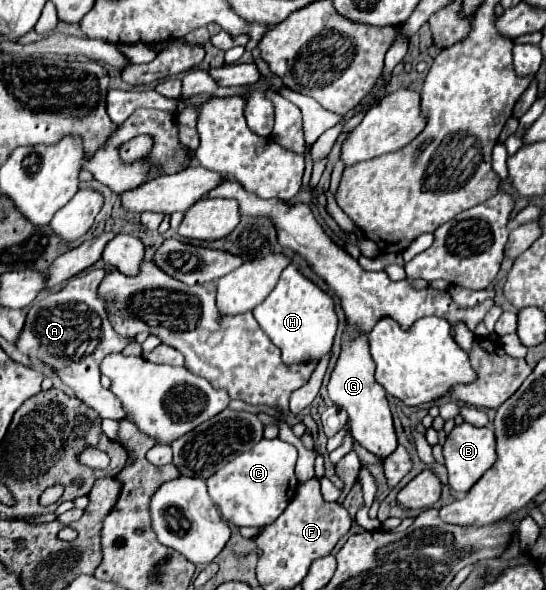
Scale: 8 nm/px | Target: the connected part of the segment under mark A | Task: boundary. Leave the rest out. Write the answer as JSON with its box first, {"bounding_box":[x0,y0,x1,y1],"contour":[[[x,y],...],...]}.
{"bounding_box":[16,268,126,420],"contour":[[[94,268],[86,274],[78,274],[66,282],[66,286],[54,294],[48,294],[44,300],[34,302],[28,312],[24,332],[16,342],[18,350],[28,354],[32,362],[44,362],[52,366],[64,384],[68,384],[76,396],[94,408],[102,418],[126,420],[126,410],[114,394],[100,384],[98,364],[110,352],[120,352],[126,348],[126,338],[114,332],[108,320],[88,320],[88,318],[108,318],[106,300],[100,298],[98,286],[106,276],[106,268]]]}

